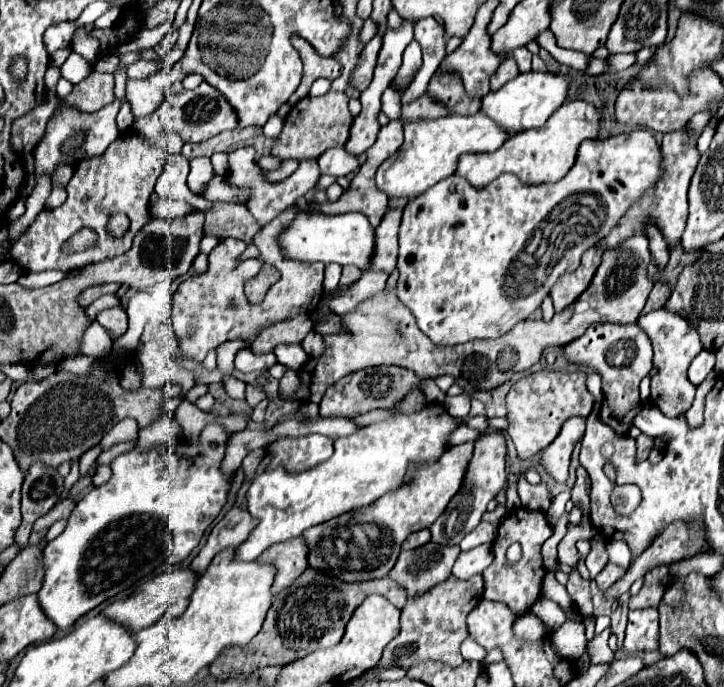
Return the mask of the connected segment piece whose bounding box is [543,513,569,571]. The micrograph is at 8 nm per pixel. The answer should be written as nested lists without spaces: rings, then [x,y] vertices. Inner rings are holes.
[[[567,513],[557,521],[557,527],[553,531],[553,535],[543,543],[543,563],[549,571],[553,571],[553,565],[557,561],[557,543],[563,539],[565,535],[565,525],[567,525]]]

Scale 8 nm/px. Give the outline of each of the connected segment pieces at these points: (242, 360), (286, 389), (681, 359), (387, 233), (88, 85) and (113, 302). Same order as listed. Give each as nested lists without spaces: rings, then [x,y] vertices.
[[[241,349],[235,357],[235,369],[243,371],[243,373],[251,373],[251,371],[267,371],[277,363],[277,357],[273,353],[265,353],[261,357],[253,355],[249,349]]]
[[[287,371],[287,373],[283,375],[283,379],[279,381],[279,389],[281,389],[281,395],[285,395],[285,397],[293,397],[293,395],[297,393],[299,385],[301,385],[299,373],[297,373],[297,371]]]
[[[665,309],[641,315],[637,325],[649,335],[649,339],[653,343],[653,351],[655,351],[653,367],[657,369],[657,375],[651,377],[651,401],[667,417],[677,417],[677,415],[685,413],[695,399],[697,387],[687,379],[687,367],[703,349],[701,341],[699,341],[699,333],[695,331],[695,327],[691,327],[687,323],[687,319],[683,319],[681,315],[669,313]]]
[[[393,209],[385,213],[375,229],[375,259],[371,259],[369,271],[393,273],[397,265],[397,233],[401,223],[401,211]]]
[[[93,71],[85,81],[77,83],[73,93],[65,97],[67,103],[73,103],[87,113],[99,111],[101,107],[113,103],[113,99],[113,75],[97,71]]]
[[[111,293],[111,295],[103,295],[99,301],[95,301],[93,305],[87,307],[89,315],[91,315],[91,321],[95,319],[95,315],[101,311],[101,309],[107,309],[107,307],[117,307],[121,305],[121,297],[117,293]]]

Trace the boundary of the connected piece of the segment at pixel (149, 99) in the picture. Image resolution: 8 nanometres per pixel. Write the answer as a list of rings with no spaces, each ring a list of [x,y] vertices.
[[[165,69],[145,79],[129,79],[127,81],[127,99],[135,103],[135,117],[143,117],[155,111],[155,107],[163,103],[163,97],[173,81],[175,77]]]

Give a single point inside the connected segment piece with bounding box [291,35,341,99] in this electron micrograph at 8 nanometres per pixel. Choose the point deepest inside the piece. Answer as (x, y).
(316, 66)

